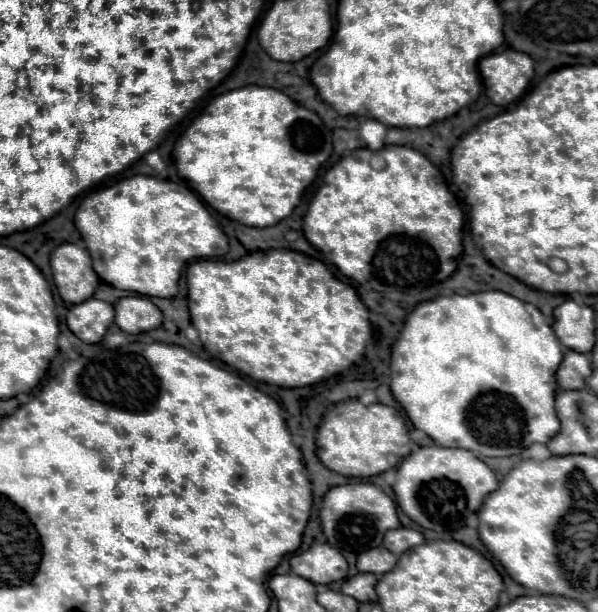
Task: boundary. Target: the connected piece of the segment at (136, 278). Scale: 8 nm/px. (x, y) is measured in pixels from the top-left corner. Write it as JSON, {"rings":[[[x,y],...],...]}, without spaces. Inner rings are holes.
{"rings":[[[144,174],[88,194],[74,222],[100,280],[142,296],[176,296],[184,264],[200,258],[222,258],[230,250],[226,234],[190,188]]]}

